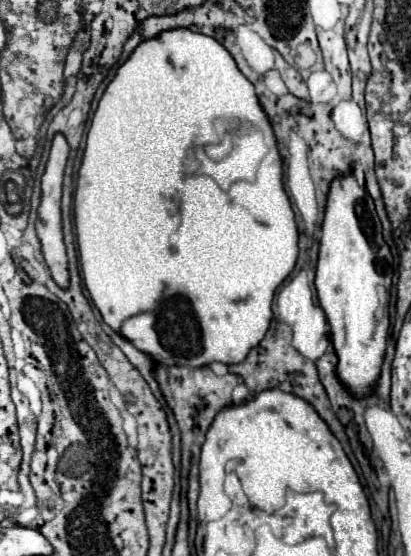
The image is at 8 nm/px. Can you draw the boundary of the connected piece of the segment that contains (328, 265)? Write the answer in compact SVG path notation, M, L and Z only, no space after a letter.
M354 169L336 175L328 187L314 285L338 353L338 377L354 395L370 393L380 375L390 327L388 301L394 275L392 263L394 259L382 237L382 223L370 193L358 183Z

